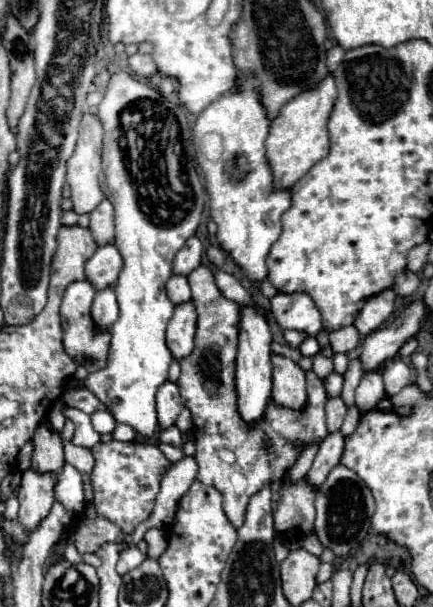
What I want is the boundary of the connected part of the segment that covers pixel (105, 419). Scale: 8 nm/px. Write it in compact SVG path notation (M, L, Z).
M94 411L90 417L92 417L94 429L96 429L100 435L112 433L114 427L116 427L116 419L114 419L108 411Z

